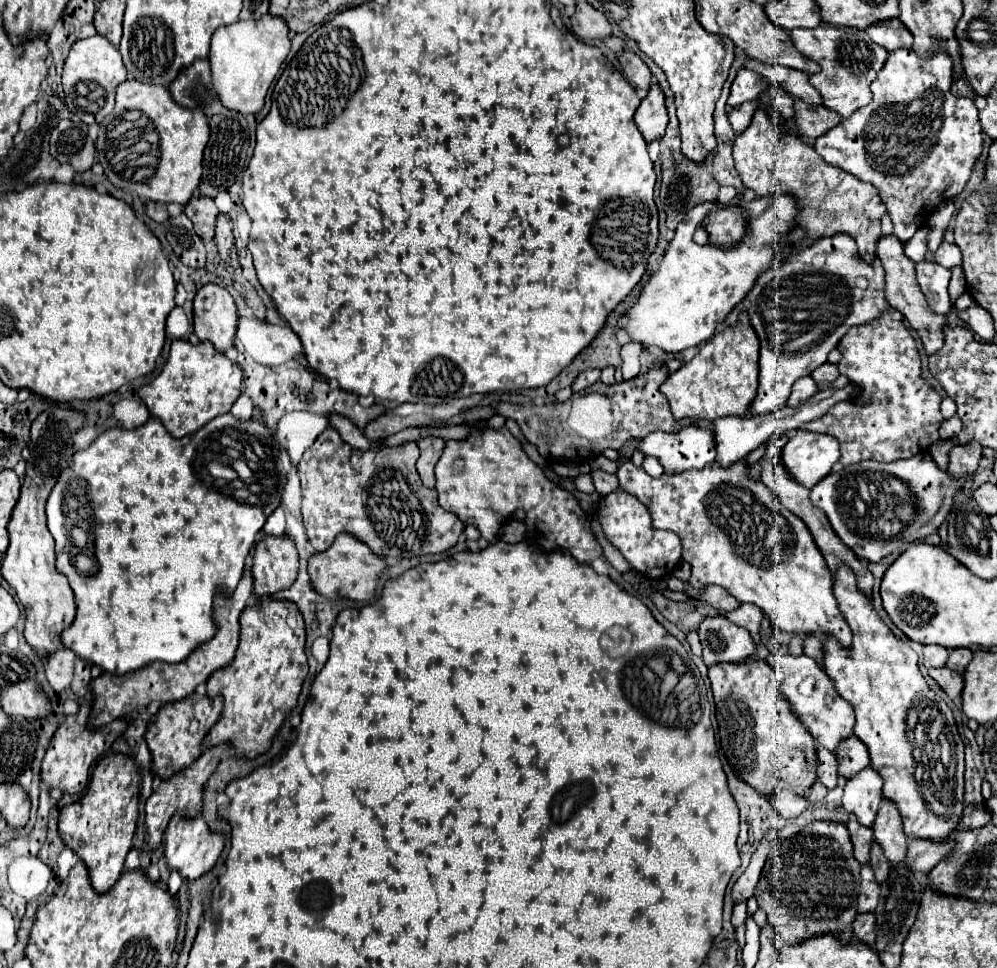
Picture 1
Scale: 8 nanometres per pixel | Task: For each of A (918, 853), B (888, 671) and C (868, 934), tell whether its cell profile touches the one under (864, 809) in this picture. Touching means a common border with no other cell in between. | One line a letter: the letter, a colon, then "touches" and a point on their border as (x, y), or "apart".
A: apart
B: touches (881, 779)
C: apart

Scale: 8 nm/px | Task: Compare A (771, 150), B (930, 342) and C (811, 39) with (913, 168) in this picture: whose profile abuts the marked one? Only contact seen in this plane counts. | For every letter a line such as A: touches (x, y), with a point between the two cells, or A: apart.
A: touches (850, 174)
B: touches (897, 238)
C: touches (869, 89)

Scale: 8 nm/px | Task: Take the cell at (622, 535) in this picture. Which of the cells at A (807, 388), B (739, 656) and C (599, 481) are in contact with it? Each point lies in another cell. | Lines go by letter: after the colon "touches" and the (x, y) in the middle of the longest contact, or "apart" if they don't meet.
A: apart
B: apart
C: touches (609, 492)

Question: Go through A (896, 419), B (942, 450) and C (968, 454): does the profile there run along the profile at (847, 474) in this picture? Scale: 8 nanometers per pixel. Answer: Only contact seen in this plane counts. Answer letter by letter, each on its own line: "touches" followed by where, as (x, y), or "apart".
A: touches (885, 461)
B: touches (936, 463)
C: touches (954, 477)

